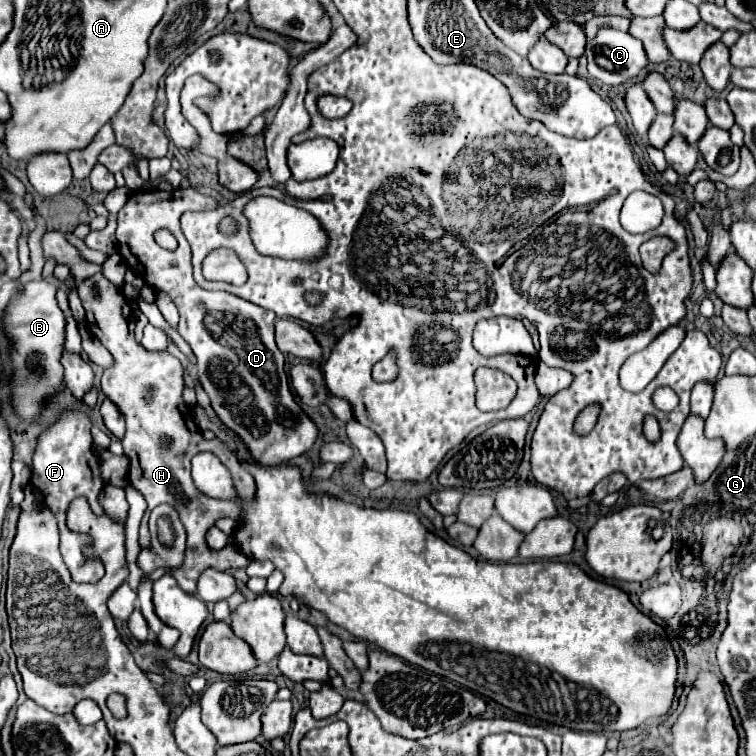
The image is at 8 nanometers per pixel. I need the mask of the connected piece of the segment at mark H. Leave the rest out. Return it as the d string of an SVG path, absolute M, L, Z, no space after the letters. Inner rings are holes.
M95 273L79 281L77 293L85 309L85 321L89 331L113 355L113 365L103 369L101 391L119 407L119 411L125 417L127 433L121 439L121 445L125 455L129 457L129 481L135 489L143 493L147 501L147 511L139 529L139 545L151 545L151 535L147 527L149 513L157 505L169 503L177 509L179 519L187 529L187 553L183 565L169 569L169 573L177 579L183 591L195 593L195 579L207 567L215 567L219 571L247 567L249 559L243 553L239 553L237 547L223 547L215 551L207 545L205 533L219 517L231 517L239 523L243 519L245 509L239 505L239 501L211 499L199 493L191 479L191 459L203 451L211 451L213 455L217 455L221 463L229 469L233 477L233 489L241 501L255 499L255 481L251 473L241 465L239 457L235 457L235 453L231 453L231 449L221 439L207 441L201 435L201 431L191 419L189 407L183 403L181 397L185 387L181 361L169 351L149 351L135 341L135 331L131 331L131 327L135 329L133 315L121 289L111 285L111 281L103 277L103 273Z

